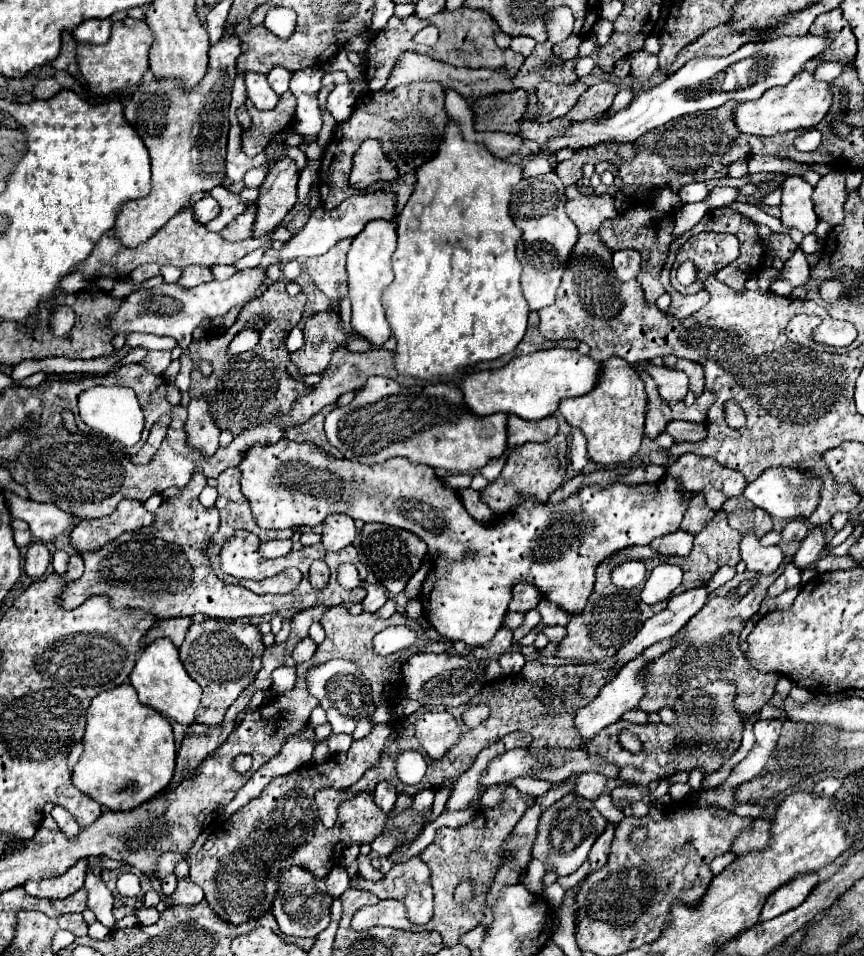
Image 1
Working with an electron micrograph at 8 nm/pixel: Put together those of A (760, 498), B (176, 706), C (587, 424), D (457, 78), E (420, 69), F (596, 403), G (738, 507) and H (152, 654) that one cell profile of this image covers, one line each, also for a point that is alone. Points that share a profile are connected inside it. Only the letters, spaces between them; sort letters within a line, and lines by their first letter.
A
B H
C F
D E
G

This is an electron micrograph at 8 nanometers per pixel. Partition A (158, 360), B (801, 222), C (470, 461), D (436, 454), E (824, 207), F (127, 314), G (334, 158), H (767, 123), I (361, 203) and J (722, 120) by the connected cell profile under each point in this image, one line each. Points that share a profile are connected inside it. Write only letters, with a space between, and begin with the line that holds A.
A
B
C D
E
F
G
H
I
J

